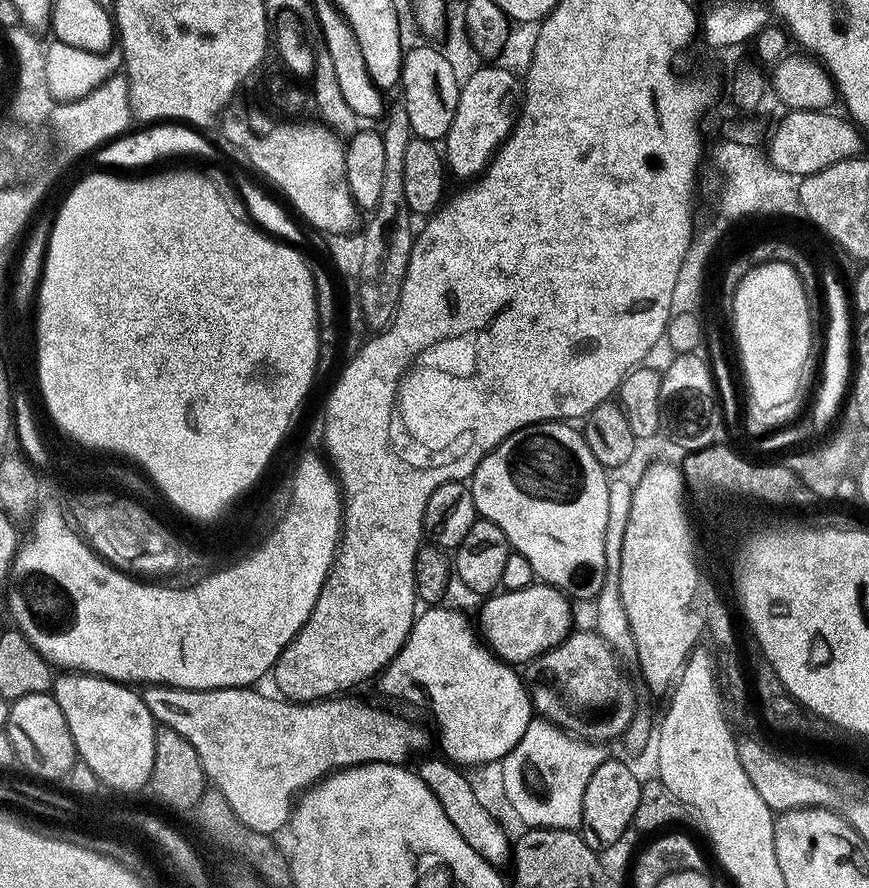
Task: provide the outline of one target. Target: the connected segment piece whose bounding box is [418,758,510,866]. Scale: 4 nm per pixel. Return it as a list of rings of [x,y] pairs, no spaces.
[[[444,758],[439,759],[426,761],[421,768],[418,768],[418,775],[426,782],[426,786],[434,794],[434,798],[438,798],[438,802],[442,802],[442,810],[446,810],[446,818],[450,818],[450,822],[454,822],[458,834],[462,834],[462,838],[466,838],[468,845],[489,864],[500,866],[504,859],[506,861],[509,859],[510,841],[478,798],[474,798],[471,779],[457,765]]]

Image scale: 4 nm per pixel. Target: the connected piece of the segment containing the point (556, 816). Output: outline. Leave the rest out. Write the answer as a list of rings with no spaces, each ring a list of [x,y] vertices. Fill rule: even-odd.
[[[534,718],[528,723],[530,723],[528,728],[521,733],[518,746],[507,758],[500,761],[504,766],[504,772],[502,772],[504,778],[500,780],[506,786],[506,796],[522,815],[529,829],[579,831],[583,827],[586,786],[589,785],[598,766],[604,764],[608,759],[608,754],[603,750],[605,747],[575,738],[563,727],[543,718]],[[532,769],[536,772],[538,784],[542,790],[526,790],[526,780],[531,778]]]

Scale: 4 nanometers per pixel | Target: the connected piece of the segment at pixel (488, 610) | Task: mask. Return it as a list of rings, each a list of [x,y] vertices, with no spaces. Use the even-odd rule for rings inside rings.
[[[536,582],[533,585],[533,588],[516,588],[513,592],[490,597],[480,612],[479,635],[483,643],[505,664],[531,665],[533,660],[545,656],[550,650],[563,643],[565,632],[561,625],[562,620],[568,619],[572,610],[568,605],[569,597],[563,592],[553,592],[549,584]],[[551,595],[554,597],[552,602],[540,602]]]

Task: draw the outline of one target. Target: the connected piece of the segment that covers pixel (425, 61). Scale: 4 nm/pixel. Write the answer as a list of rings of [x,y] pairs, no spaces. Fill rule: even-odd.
[[[416,48],[404,58],[402,103],[408,108],[410,122],[417,137],[431,137],[434,133],[447,134],[454,126],[460,101],[461,77],[456,77],[456,68],[436,48]]]

